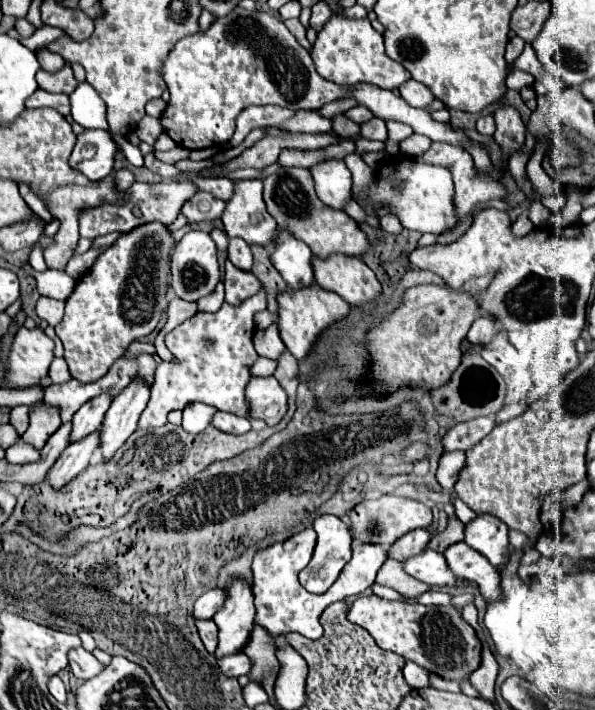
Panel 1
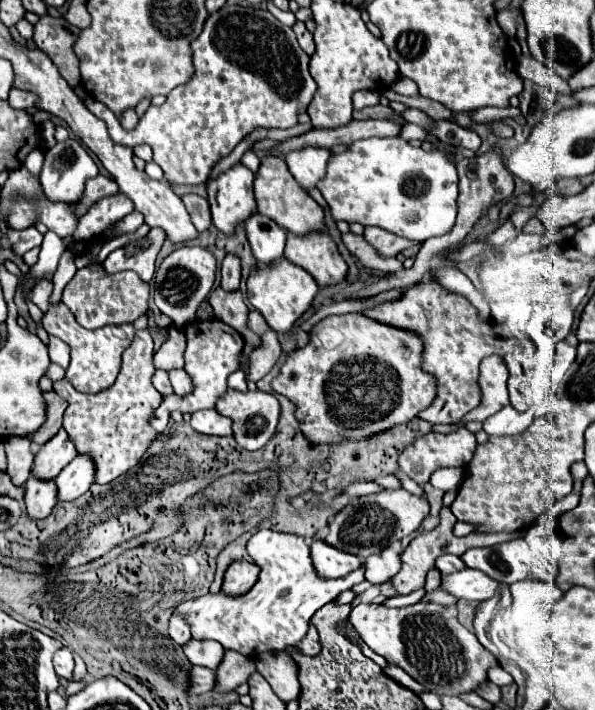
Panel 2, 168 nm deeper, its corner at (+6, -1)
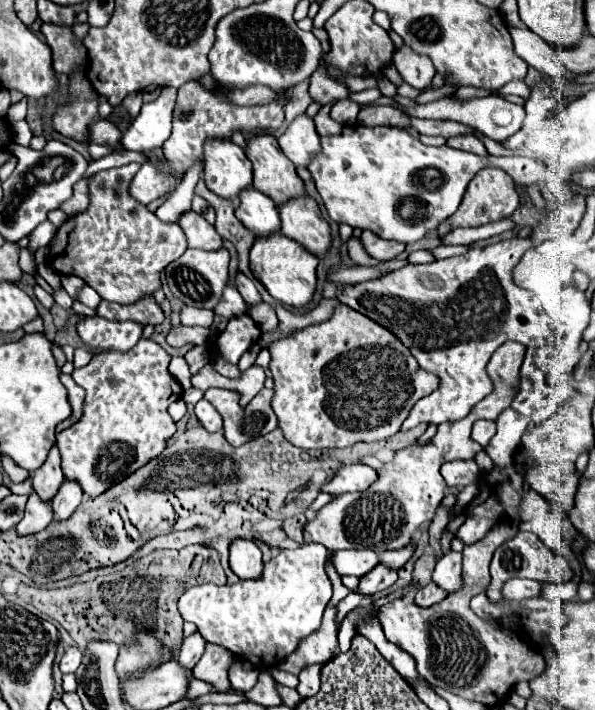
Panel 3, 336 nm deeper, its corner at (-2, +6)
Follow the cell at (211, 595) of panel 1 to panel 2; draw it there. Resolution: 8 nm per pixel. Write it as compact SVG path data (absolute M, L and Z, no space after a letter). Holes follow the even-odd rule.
M172 615L170 619L170 639L184 647L192 637L190 637L190 627L186 627L186 623L182 623L182 619L178 619L178 615Z

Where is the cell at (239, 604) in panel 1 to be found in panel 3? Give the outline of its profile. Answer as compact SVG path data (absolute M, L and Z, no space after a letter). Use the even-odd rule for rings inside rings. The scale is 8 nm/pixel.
M234 540L230 544L230 568L240 580L260 578L264 570L260 548L250 540Z

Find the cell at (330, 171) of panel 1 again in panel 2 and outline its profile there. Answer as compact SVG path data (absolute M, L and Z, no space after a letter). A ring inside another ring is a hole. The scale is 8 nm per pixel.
M304 147L284 155L284 161L290 167L292 177L304 189L316 187L318 179L322 179L322 173L326 173L328 159L330 159L330 151L320 147Z

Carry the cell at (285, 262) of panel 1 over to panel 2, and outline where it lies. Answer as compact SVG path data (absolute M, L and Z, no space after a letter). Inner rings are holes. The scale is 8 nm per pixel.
M254 213L244 221L244 229L252 253L260 265L270 265L270 261L284 257L286 231L270 217Z

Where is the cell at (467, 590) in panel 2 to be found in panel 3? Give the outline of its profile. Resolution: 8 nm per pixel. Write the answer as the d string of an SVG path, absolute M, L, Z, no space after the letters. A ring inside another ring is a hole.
M510 578L502 586L502 596L506 600L522 600L522 598L532 598L538 596L540 584L528 578Z

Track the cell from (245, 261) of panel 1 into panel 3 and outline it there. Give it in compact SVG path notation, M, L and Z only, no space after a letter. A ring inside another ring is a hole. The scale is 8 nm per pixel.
M242 272L236 274L236 278L234 278L234 286L238 286L240 296L242 296L248 304L258 304L258 302L260 302L260 294L258 294L256 286L254 286L252 280L246 278Z

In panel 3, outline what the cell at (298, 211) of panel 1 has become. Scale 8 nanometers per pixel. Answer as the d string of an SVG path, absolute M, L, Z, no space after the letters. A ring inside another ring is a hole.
M274 136L252 138L246 146L246 156L250 156L254 166L254 188L274 200L276 206L292 200L304 198L306 188L302 178L296 174L294 164L286 160L284 152L278 148Z

